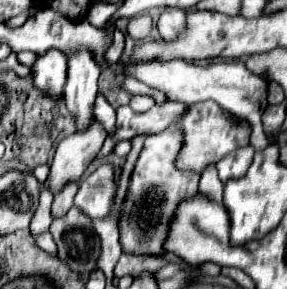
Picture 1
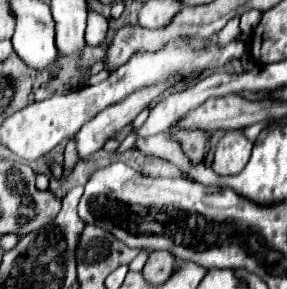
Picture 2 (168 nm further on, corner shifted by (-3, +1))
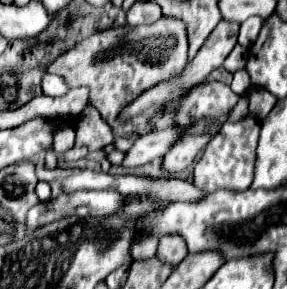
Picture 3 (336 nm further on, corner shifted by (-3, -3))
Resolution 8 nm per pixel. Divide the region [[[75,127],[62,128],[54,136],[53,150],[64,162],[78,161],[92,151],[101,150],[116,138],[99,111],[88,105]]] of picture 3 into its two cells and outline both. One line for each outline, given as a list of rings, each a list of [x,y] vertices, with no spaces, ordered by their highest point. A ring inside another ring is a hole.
[[[88,105],[82,112],[83,116],[76,124],[76,140],[69,151],[61,155],[64,162],[78,161],[92,151],[101,150],[114,142],[116,138],[108,123],[104,122],[99,111]]]
[[[68,126],[62,128],[59,133],[54,136],[53,150],[57,156],[61,157],[64,152],[69,151],[73,147],[73,143],[76,140],[75,128]]]

